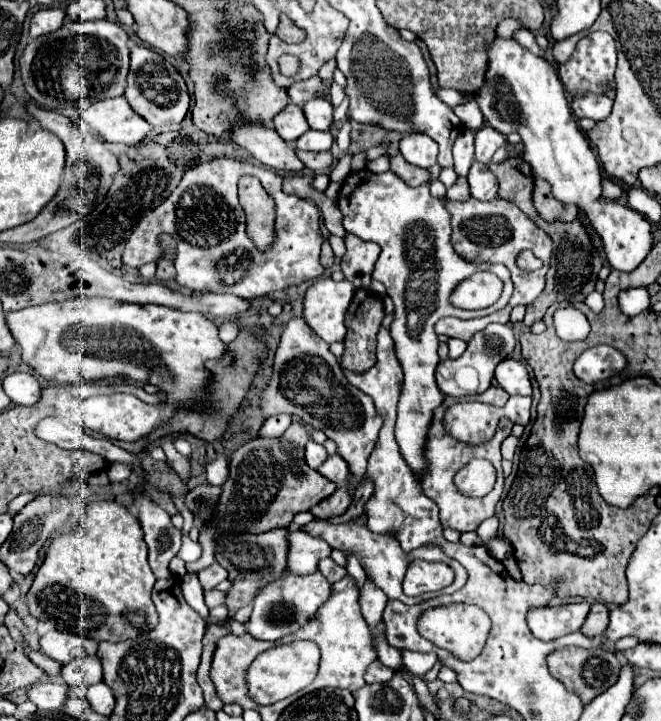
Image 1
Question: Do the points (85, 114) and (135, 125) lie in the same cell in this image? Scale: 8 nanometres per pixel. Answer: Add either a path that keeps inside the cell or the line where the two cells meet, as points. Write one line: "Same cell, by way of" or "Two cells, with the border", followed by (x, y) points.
Same cell, by way of (132, 125)

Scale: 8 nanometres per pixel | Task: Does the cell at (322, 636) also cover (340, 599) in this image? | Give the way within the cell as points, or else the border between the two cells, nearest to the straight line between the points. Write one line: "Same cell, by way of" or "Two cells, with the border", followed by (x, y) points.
Same cell, by way of (330, 627)

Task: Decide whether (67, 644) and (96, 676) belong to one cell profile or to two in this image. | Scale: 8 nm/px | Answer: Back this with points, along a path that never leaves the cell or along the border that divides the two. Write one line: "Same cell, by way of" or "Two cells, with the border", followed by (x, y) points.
Two cells, with the border (63, 666), (67, 665), (68, 663), (70, 663), (70, 661), (73, 661), (78, 657), (96, 656)

